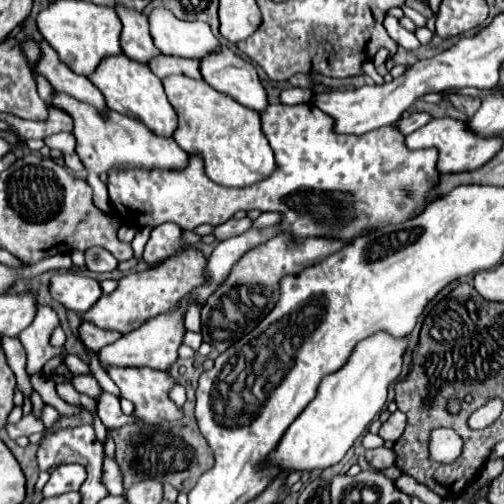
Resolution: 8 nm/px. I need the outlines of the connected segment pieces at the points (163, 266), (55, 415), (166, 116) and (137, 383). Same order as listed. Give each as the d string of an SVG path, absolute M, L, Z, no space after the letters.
M183 248L177 256L169 256L165 262L157 264L155 268L145 268L143 272L131 272L123 276L117 284L117 288L111 294L103 294L97 304L87 310L81 318L85 322L91 322L103 330L117 330L121 334L133 332L135 328L143 326L147 320L171 312L179 306L179 302L197 286L207 284L207 272L205 272L207 260L205 256L195 248Z
M43 404L43 410L41 410L41 420L45 422L45 428L49 428L49 426L53 426L53 424L59 420L59 412L57 412L53 406Z
M125 54L109 56L107 60L103 60L103 64L99 64L99 72L95 72L95 78L91 76L89 80L93 80L95 86L103 92L111 110L139 120L149 130L153 130L157 136L169 138L177 130L177 122L179 122L177 112L165 94L161 78L157 78L147 64L139 64L127 58Z
M109 368L109 378L119 386L121 398L129 398L135 404L135 416L139 416L145 424L161 424L161 422L179 422L183 418L183 408L177 406L169 392L177 384L177 380L163 370L151 368Z

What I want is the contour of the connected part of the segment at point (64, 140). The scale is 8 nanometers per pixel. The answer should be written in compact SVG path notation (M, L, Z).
M61 132L61 134L55 134L55 136L45 138L45 144L51 150L59 150L61 154L73 154L77 140L75 140L75 136L71 132Z

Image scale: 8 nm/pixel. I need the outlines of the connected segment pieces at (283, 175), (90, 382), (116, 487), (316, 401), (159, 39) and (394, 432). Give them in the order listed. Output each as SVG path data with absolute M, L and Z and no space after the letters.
M307 102L307 104L295 104L295 106L285 106L285 104L271 104L267 106L267 112L261 112L261 120L263 120L263 132L275 152L275 160L277 160L277 170L271 178L247 186L247 188L223 188L211 180L207 180L205 176L204 165L201 156L191 156L191 168L187 168L187 172L109 172L109 182L107 182L107 190L109 190L109 200L115 208L115 212L119 214L119 218L125 224L133 224L135 228L143 228L143 226L159 226L163 222L175 222L179 228L183 230L193 230L199 224L223 224L227 218L231 218L237 210L261 210L261 212L277 212L281 216L277 228L281 234L287 234L291 238L291 242L303 242L307 238L331 238L331 240L341 240L341 242L351 242L357 236L361 236L363 232L375 232L383 226L395 226L399 222L407 222L415 216L417 210L427 208L429 204L429 194L431 190L439 188L439 170L437 170L437 156L439 150L437 148L429 148L429 150L409 150L405 144L405 136L403 132L397 128L395 124L371 130L363 136L351 136L351 134L339 134L335 132L335 120L333 116L321 112L319 108L315 108L315 104Z
M89 372L89 374L73 376L73 378L71 378L71 384L75 386L77 392L85 392L85 394L89 394L89 396L93 396L93 398L99 398L99 394L103 392L101 384L97 382L97 378L95 378L91 372Z
M105 458L105 462L103 462L103 482L105 482L109 494L115 494L115 496L123 496L125 494L123 476L121 476L119 464L115 460Z
M379 330L371 336L367 336L363 342L357 344L357 348L351 352L347 364L337 370L335 374L329 374L321 380L321 386L317 390L317 396L307 404L307 408L297 416L297 420L287 428L287 432L283 434L277 452L269 456L271 464L281 466L281 470L323 470L329 468L333 464L337 464L347 450L353 446L353 442L367 430L367 426L371 424L371 420L375 420L381 410L385 408L387 402L387 392L389 386L401 376L403 370L403 354L409 348L409 336L403 338L395 338L385 330Z
M155 8L149 14L149 24L155 46L167 56L203 60L223 48L207 22L183 22L167 8Z
M397 410L397 412L393 412L393 414L389 416L387 422L383 422L383 426L381 426L381 430L379 430L379 436L381 436L383 440L395 442L395 440L401 438L403 430L405 430L405 414Z

